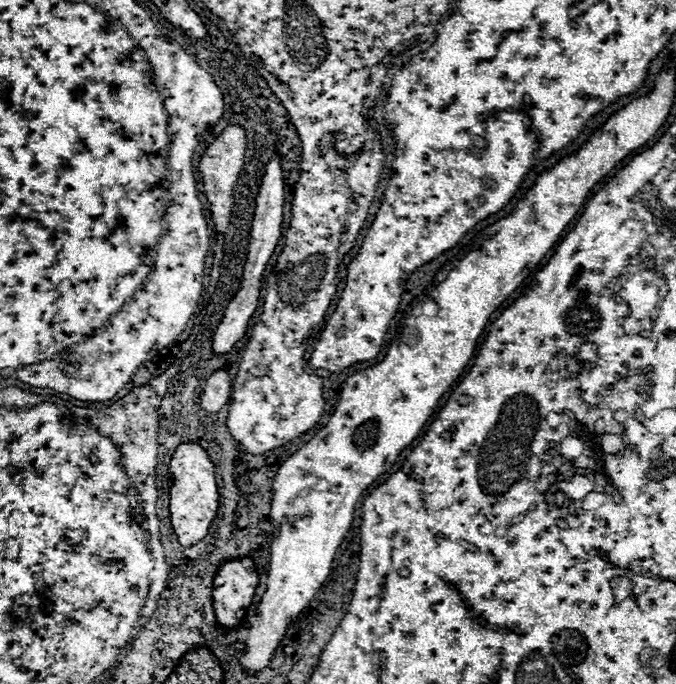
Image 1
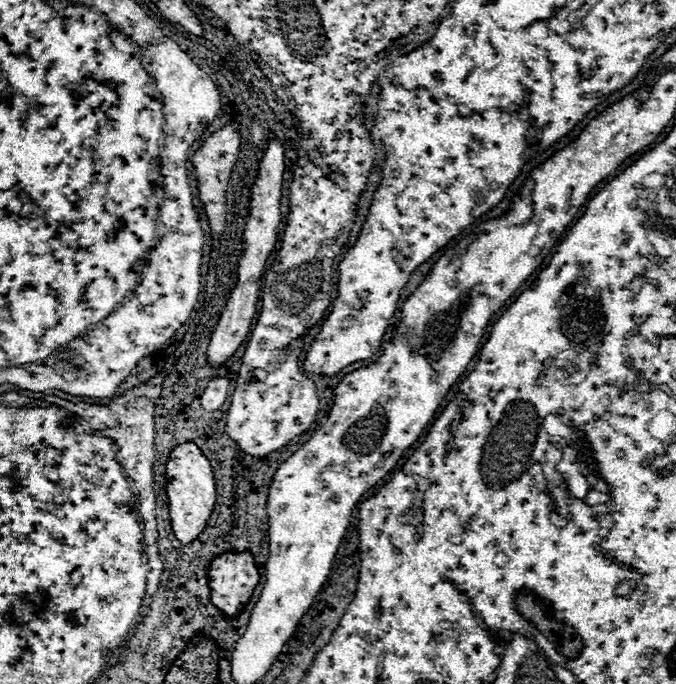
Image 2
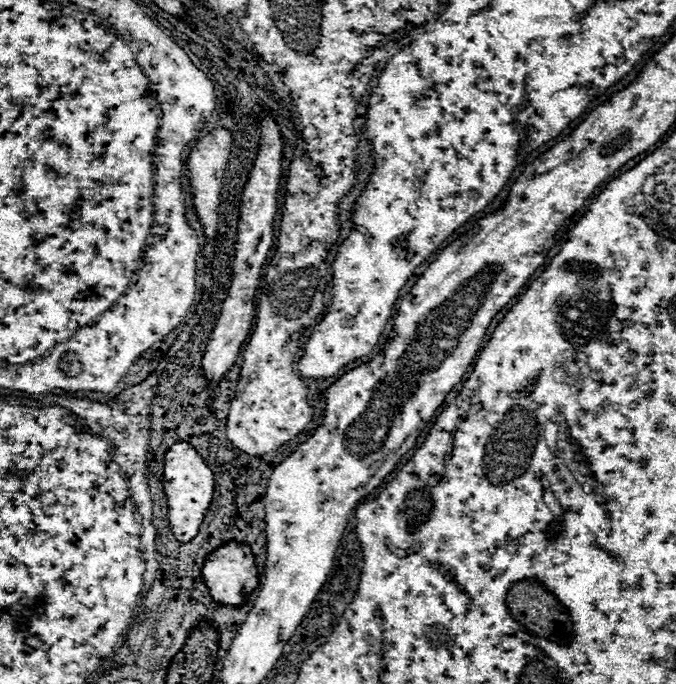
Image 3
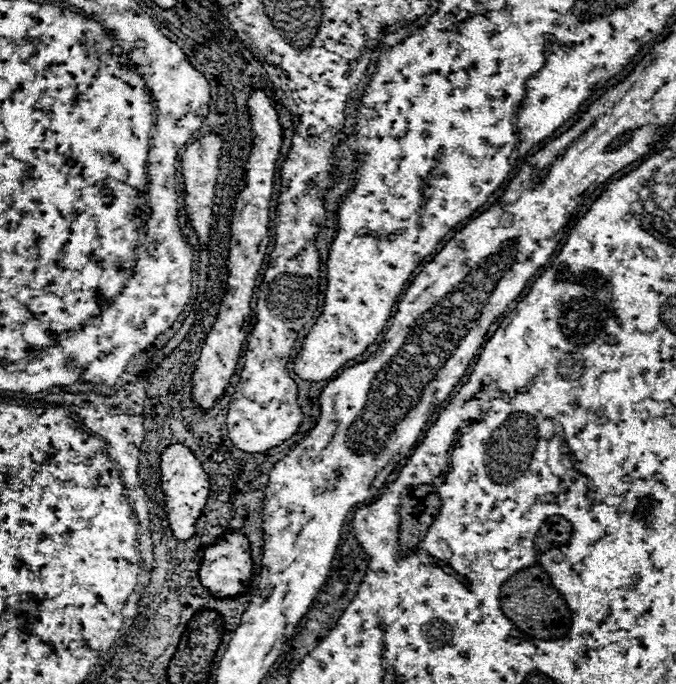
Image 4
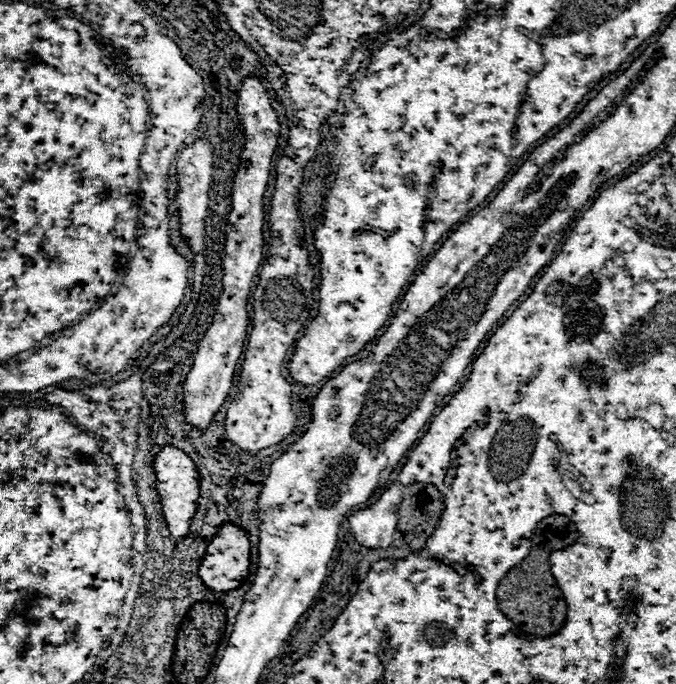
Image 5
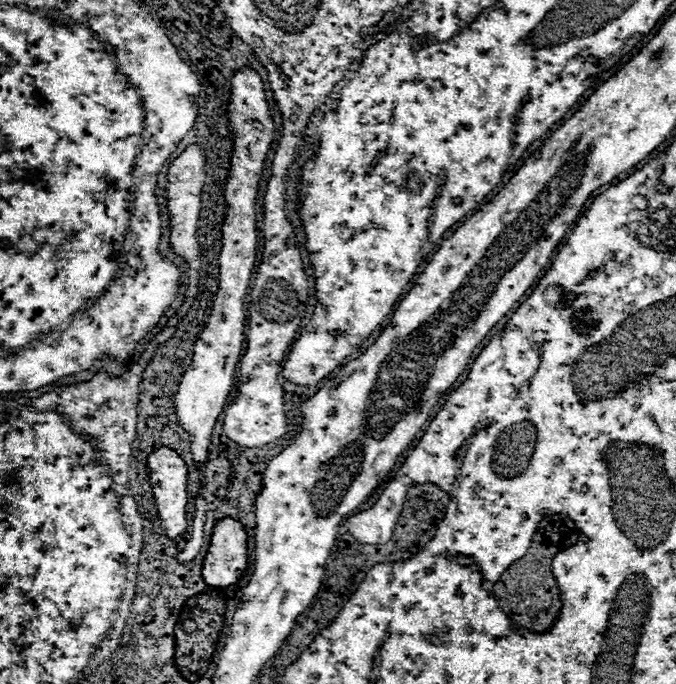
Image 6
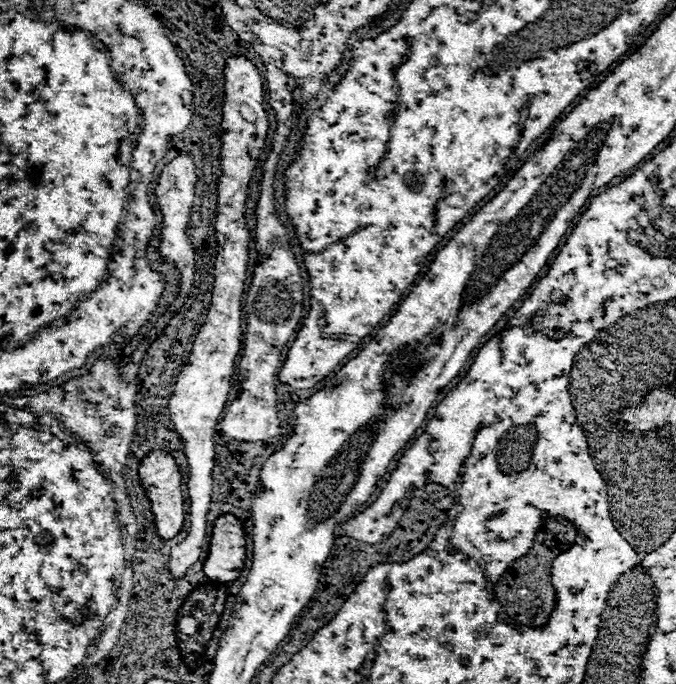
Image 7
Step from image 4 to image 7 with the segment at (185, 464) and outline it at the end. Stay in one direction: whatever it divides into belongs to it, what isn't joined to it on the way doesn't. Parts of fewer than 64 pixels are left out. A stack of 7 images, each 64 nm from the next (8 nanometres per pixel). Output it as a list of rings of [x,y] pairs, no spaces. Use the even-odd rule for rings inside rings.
[[[156,450],[150,452],[142,458],[140,466],[138,466],[138,474],[140,474],[140,484],[146,490],[146,496],[150,498],[152,504],[152,516],[156,522],[156,530],[158,536],[162,540],[170,540],[174,538],[182,524],[184,524],[184,498],[182,498],[182,474],[178,470],[178,466],[174,464],[174,458],[170,454],[166,454],[164,450]]]

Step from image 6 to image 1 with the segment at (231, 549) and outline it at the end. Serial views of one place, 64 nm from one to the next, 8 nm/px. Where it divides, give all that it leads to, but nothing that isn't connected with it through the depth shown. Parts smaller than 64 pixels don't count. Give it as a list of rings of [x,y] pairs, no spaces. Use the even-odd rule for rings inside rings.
[[[250,556],[224,562],[212,582],[212,604],[216,608],[216,620],[224,628],[234,628],[246,614],[238,614],[252,604],[258,572]]]

